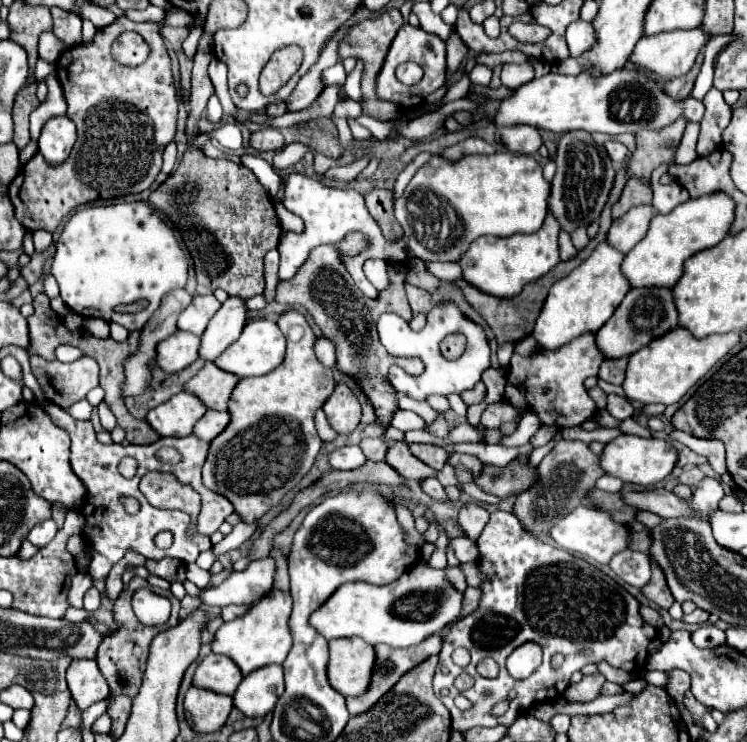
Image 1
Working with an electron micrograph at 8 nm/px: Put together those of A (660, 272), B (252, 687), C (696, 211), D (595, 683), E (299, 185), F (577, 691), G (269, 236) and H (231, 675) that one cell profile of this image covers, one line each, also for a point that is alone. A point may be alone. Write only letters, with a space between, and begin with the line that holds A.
A C
B
D F
E
G
H

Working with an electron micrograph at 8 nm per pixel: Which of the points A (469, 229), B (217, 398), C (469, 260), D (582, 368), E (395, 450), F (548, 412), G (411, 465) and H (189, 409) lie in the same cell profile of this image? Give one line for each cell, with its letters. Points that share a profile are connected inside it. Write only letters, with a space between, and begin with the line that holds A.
A
B
C
D F
E G
H

